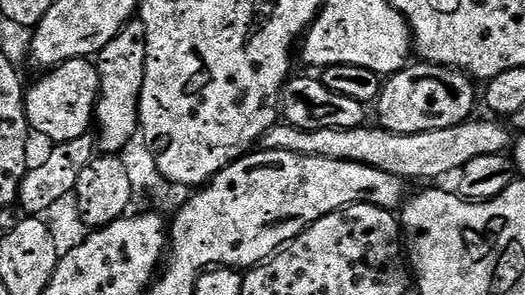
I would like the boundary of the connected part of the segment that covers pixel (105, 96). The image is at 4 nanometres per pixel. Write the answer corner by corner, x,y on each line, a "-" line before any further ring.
139,21
126,24
118,33
118,37
114,37
114,41
110,41
110,45
106,45
106,49
100,51
95,64
96,72
100,75
100,100
96,102
96,118
94,120
98,131
100,127
98,147
104,153
120,153
135,135
137,138
140,125
140,94
146,73
146,29
144,24

